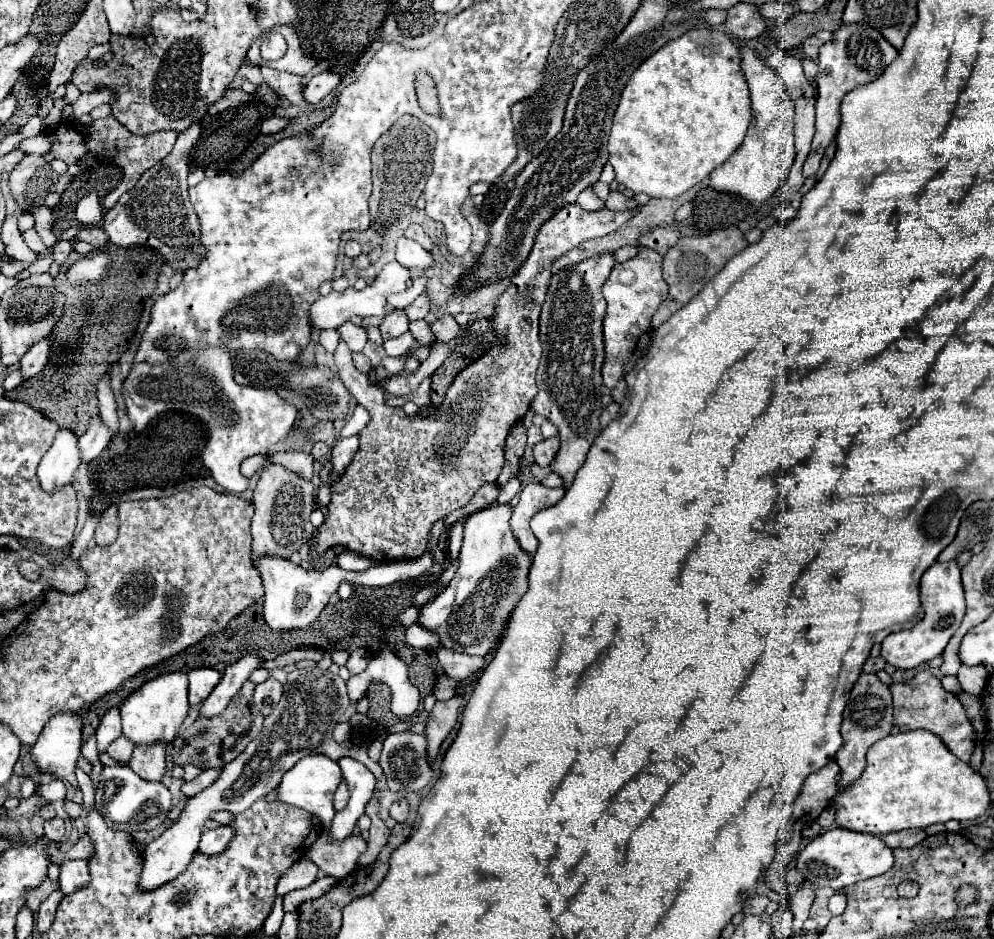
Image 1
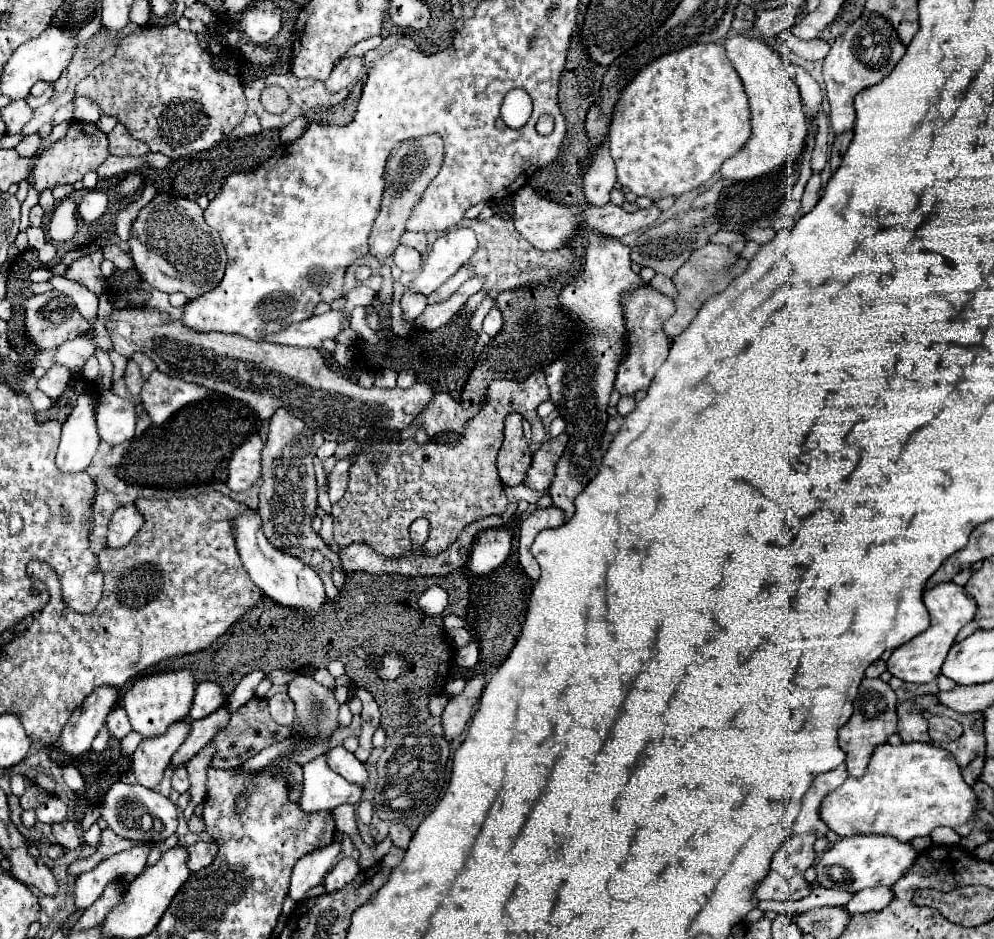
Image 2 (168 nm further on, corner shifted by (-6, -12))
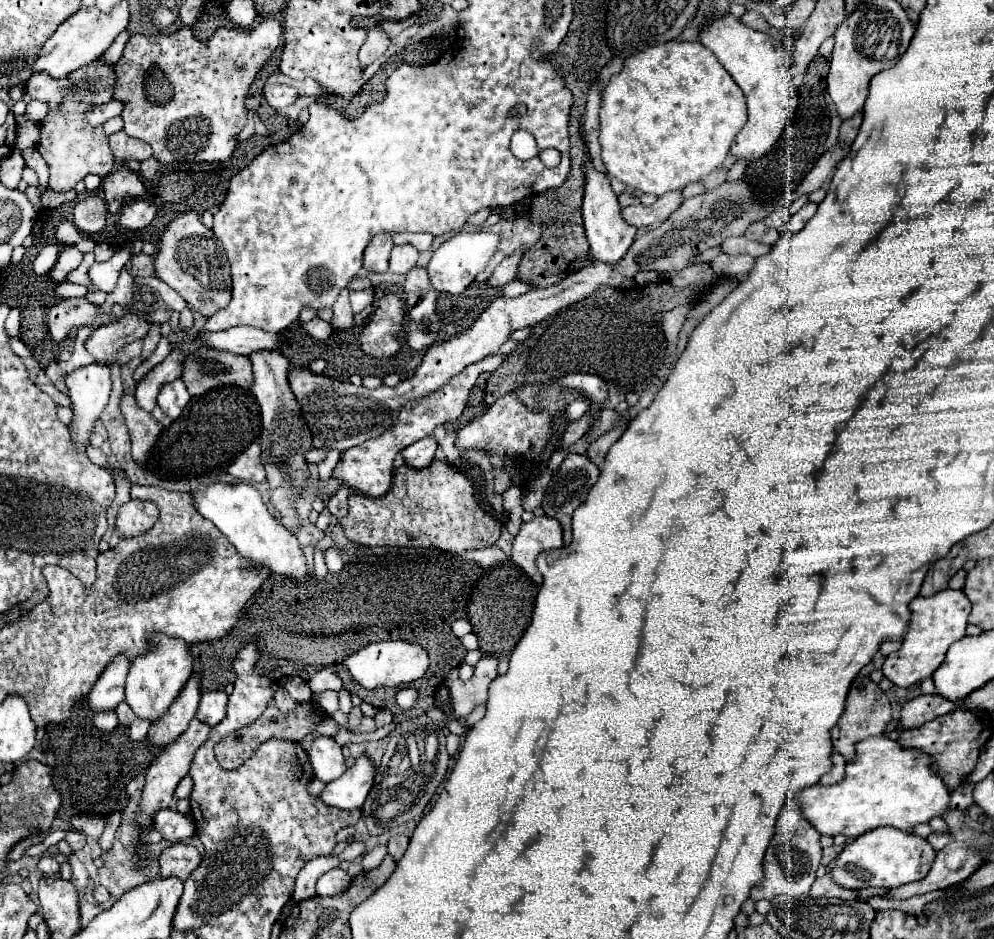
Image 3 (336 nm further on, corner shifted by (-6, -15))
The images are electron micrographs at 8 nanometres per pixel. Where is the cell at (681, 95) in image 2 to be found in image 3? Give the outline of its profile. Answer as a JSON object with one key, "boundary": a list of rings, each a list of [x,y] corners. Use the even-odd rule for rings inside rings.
{"boundary":[[[665,42],[627,58],[623,70],[613,76],[603,90],[599,114],[603,162],[609,176],[621,180],[625,186],[645,194],[663,196],[665,192],[685,188],[689,182],[699,182],[717,170],[745,122],[745,96],[715,54],[711,54],[701,42]]]}

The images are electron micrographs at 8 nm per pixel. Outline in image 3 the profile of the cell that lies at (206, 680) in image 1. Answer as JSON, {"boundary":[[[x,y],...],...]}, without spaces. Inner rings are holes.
{"boundary":[[[203,692],[197,718],[209,726],[215,726],[223,720],[227,708],[227,694],[225,692]]]}

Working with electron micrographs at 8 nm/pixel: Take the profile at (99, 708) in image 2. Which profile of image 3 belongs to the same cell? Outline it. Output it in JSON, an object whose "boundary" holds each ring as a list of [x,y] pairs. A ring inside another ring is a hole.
{"boundary":[[[117,656],[105,668],[105,672],[99,676],[93,690],[89,692],[89,708],[93,714],[111,712],[125,700],[123,688],[127,672],[129,672],[129,660],[125,656]]]}

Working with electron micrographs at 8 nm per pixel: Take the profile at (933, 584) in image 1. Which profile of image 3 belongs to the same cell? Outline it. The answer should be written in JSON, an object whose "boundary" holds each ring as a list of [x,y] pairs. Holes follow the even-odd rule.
{"boundary":[[[943,590],[935,596],[917,596],[911,604],[911,624],[909,632],[903,638],[903,644],[897,652],[885,658],[883,674],[897,686],[913,686],[925,678],[931,678],[933,672],[941,666],[949,646],[965,636],[967,618],[971,614],[971,602],[961,590]]]}

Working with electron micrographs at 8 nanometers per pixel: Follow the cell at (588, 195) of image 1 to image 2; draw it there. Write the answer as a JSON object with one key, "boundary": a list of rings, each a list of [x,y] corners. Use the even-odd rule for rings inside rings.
{"boundary":[[[601,143],[591,153],[583,175],[583,189],[587,193],[587,201],[591,205],[609,203],[609,193],[613,187],[615,187],[615,165],[609,155],[609,147]]]}

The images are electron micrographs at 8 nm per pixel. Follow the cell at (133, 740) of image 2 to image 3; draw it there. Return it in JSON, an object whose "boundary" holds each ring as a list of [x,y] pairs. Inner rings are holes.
{"boundary":[[[135,720],[133,724],[131,724],[131,728],[129,728],[129,736],[131,736],[131,740],[135,740],[135,742],[141,742],[141,740],[145,740],[145,734],[147,734],[147,730],[149,730],[149,720]]]}

